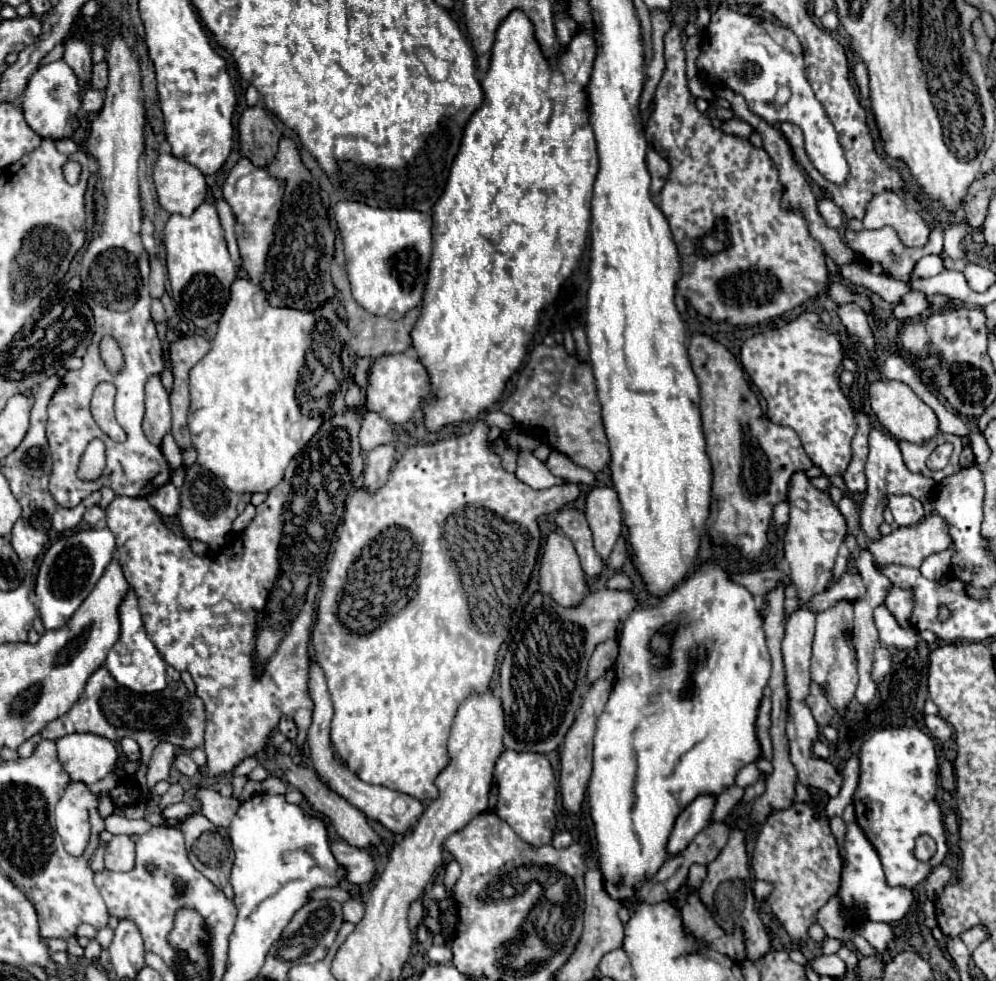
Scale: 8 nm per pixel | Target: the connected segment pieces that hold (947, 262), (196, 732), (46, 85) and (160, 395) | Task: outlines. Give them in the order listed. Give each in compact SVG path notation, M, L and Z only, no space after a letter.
M941 251L941 253L939 253L939 257L943 259L943 265L945 265L945 269L947 269L947 271L961 271L961 273L963 273L963 271L965 271L965 267L971 263L971 259L969 259L969 255L967 255L967 253L965 253L961 259L951 259L945 251Z
M99 667L93 671L93 675L87 679L85 691L81 699L59 719L51 721L43 731L41 737L49 741L57 741L63 735L69 733L95 733L101 737L107 737L109 741L121 741L123 737L131 737L139 743L143 757L141 757L141 771L131 777L135 787L141 787L141 795L145 797L149 793L145 785L145 769L151 757L151 751L163 743L169 741L181 749L195 749L203 747L203 733L205 733L205 707L197 695L191 695L183 681L169 679L167 689L159 693L133 693L127 687L119 685L105 667Z
M61 59L49 63L33 73L27 83L27 93L23 99L23 115L29 127L37 131L41 137L49 139L65 139L71 137L77 127L77 109L79 109L79 79L71 71L71 67Z
M159 377L149 379L145 387L145 419L143 431L153 445L161 445L163 437L171 431L171 407L169 395L161 385Z

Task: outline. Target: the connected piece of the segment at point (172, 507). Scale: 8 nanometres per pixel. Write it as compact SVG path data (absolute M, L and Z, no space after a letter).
M171 481L167 485L155 489L153 493L149 493L147 501L161 515L175 515L179 511L179 493L177 493L177 489L175 489L175 485Z

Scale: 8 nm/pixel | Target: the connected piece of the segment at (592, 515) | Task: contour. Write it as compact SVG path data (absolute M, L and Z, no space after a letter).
M591 487L585 499L585 517L595 539L595 549L605 559L621 535L623 521L617 493L611 487Z

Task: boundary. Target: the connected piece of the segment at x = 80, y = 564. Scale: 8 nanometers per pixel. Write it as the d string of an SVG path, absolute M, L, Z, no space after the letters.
M107 527L87 529L75 535L61 537L45 551L35 581L35 595L39 599L39 617L45 629L59 629L69 621L69 617L77 611L77 607L85 601L85 597L93 591L93 587L105 573L107 565L113 559L113 553L115 537Z

